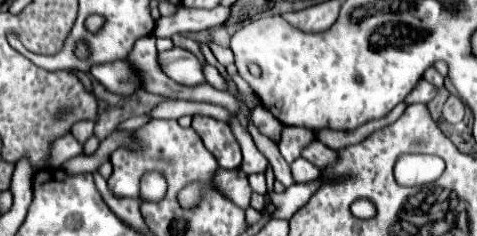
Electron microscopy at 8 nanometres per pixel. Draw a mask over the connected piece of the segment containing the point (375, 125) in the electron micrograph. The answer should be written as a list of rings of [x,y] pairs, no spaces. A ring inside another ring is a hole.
[[[398,104],[388,116],[380,118],[380,120],[372,120],[372,122],[366,122],[364,126],[352,130],[352,132],[338,132],[338,130],[320,130],[316,136],[322,144],[326,144],[328,148],[334,148],[334,150],[340,150],[340,148],[346,148],[346,146],[352,146],[352,144],[358,144],[360,140],[366,140],[372,132],[376,130],[382,130],[386,128],[388,124],[396,122],[402,114],[404,114],[406,106],[404,104]]]

